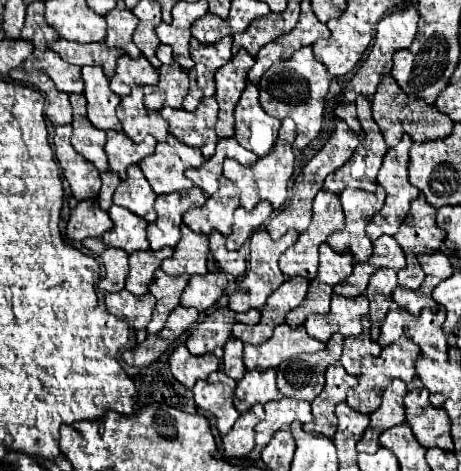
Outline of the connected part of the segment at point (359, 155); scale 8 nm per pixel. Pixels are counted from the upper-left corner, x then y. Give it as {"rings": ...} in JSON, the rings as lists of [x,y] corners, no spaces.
{"rings":[[[358,97],[356,101],[356,109],[358,109],[358,119],[362,123],[362,129],[364,129],[364,141],[360,143],[360,147],[354,151],[354,155],[348,159],[348,163],[344,163],[340,169],[336,169],[334,173],[330,173],[330,177],[326,177],[322,189],[324,191],[330,191],[330,193],[342,193],[346,187],[352,187],[352,189],[362,189],[362,191],[368,191],[368,193],[374,193],[376,191],[376,175],[378,175],[378,169],[382,165],[382,159],[388,151],[386,143],[384,143],[384,137],[378,129],[378,125],[374,123],[372,119],[372,109],[370,109],[370,101],[364,99],[364,97]]]}

